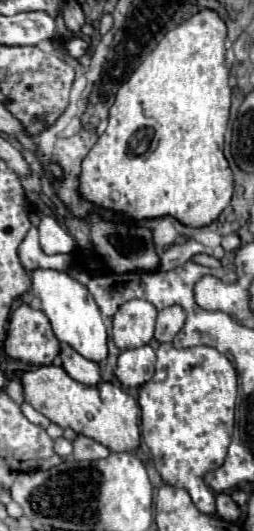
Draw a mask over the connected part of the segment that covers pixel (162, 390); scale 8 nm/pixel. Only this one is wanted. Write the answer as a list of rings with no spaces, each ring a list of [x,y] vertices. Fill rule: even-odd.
[[[160,344],[156,350],[156,372],[138,392],[138,404],[142,410],[142,438],[152,452],[152,462],[162,480],[170,486],[180,486],[190,492],[192,502],[204,514],[216,512],[216,494],[206,488],[202,476],[216,466],[222,466],[234,432],[234,406],[238,394],[238,374],[232,362],[210,346],[174,348],[172,344]]]

